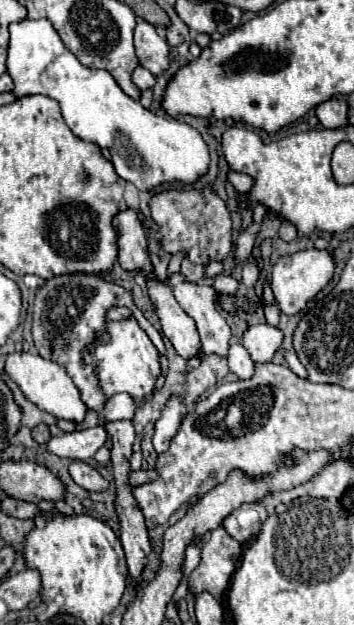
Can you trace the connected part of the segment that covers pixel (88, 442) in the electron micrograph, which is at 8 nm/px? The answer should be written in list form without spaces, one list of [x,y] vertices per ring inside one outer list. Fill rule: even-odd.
[[[96,426],[82,432],[70,432],[58,438],[50,438],[50,442],[46,444],[46,450],[60,458],[86,462],[96,454],[98,448],[104,446],[106,440],[110,440],[108,430],[102,426]]]

